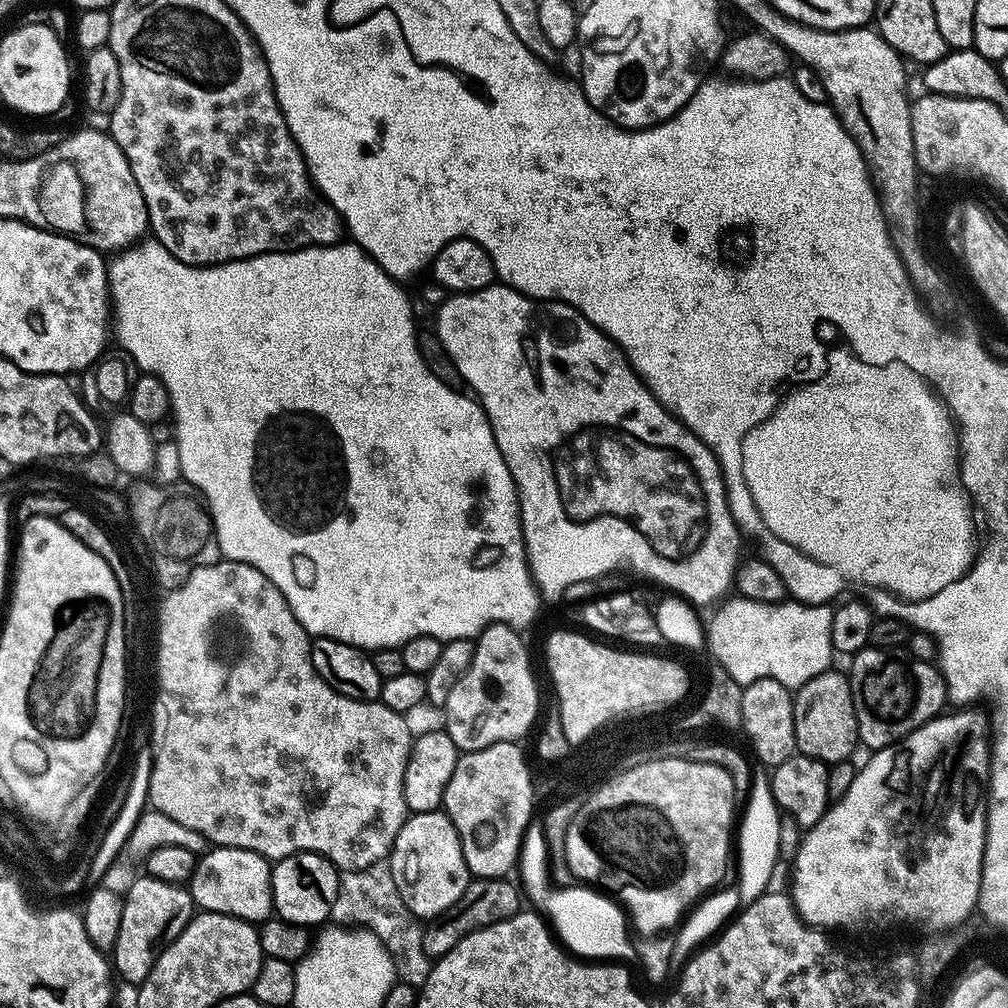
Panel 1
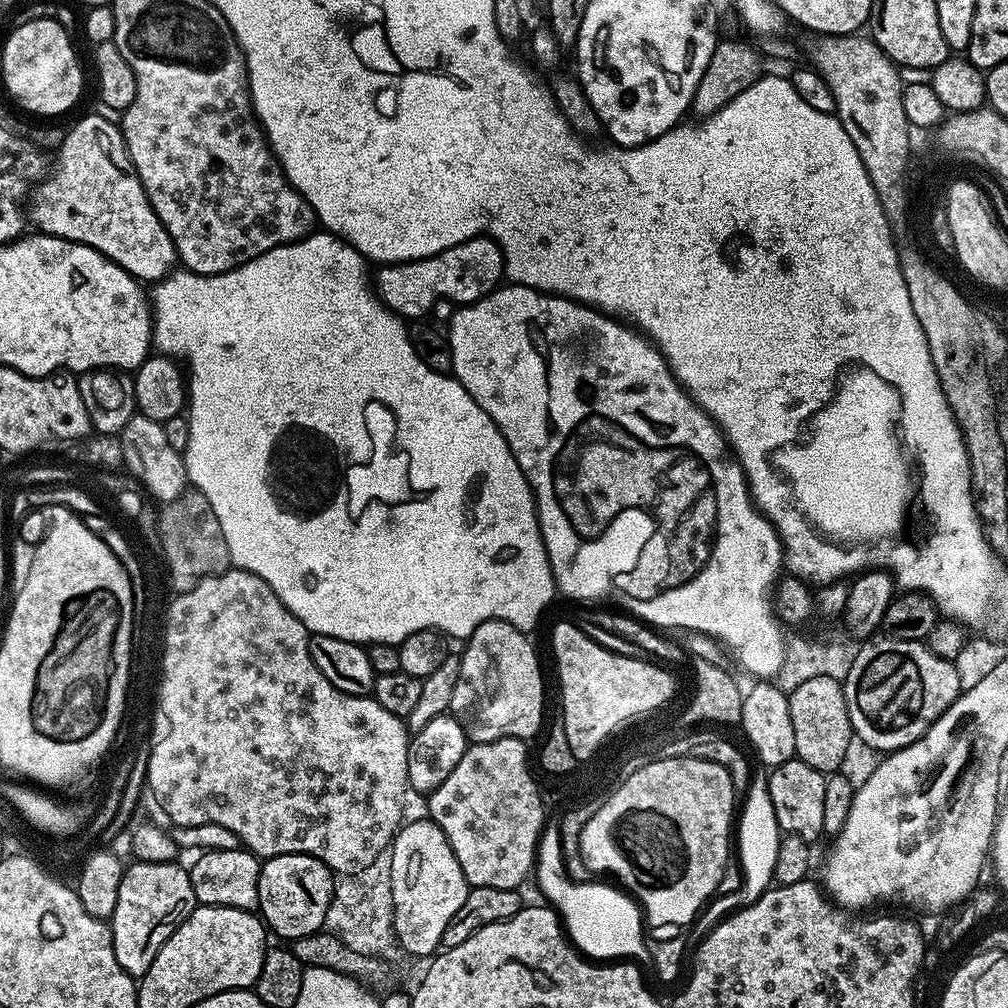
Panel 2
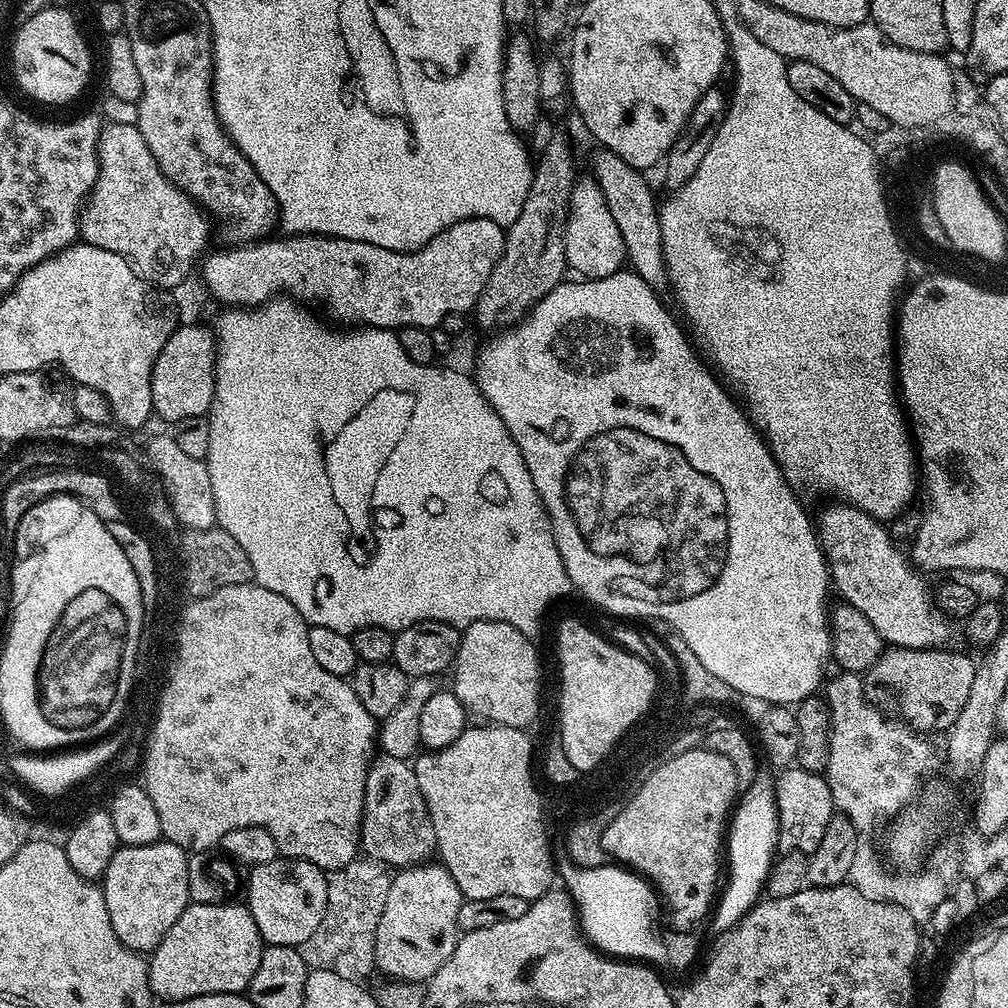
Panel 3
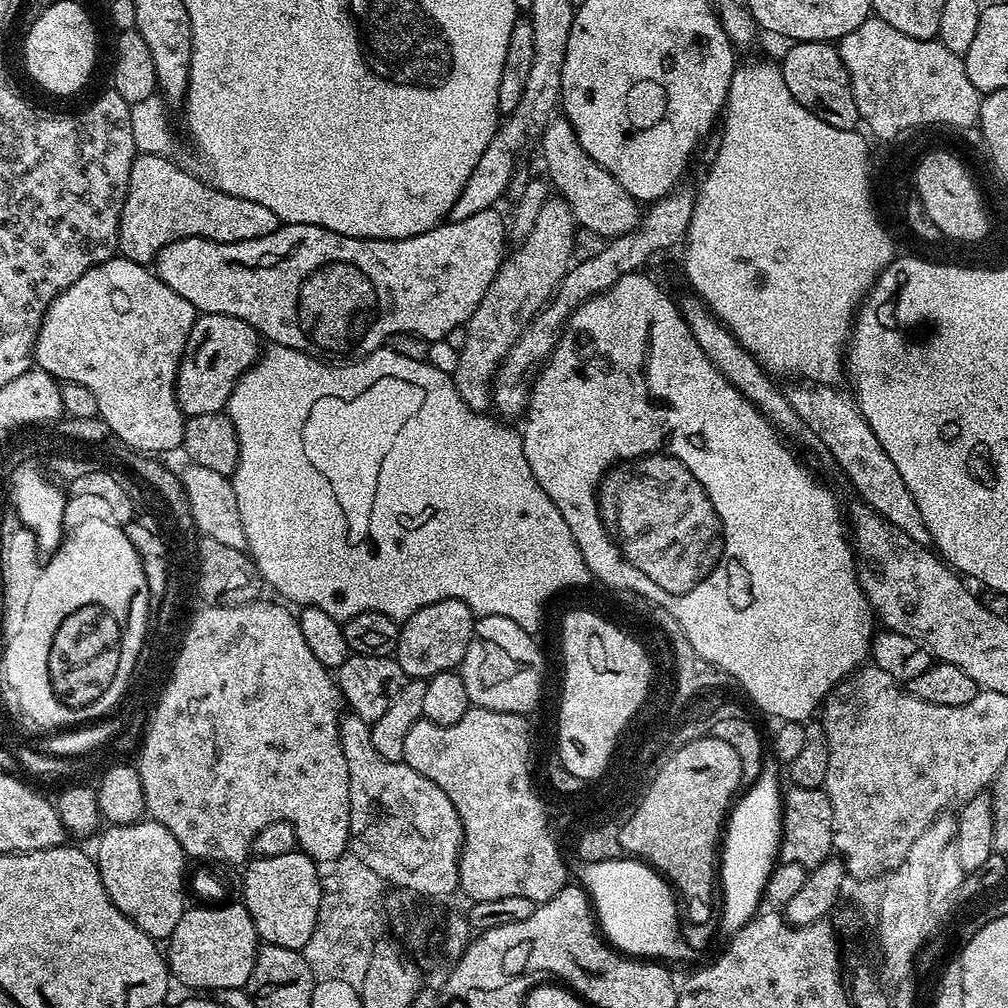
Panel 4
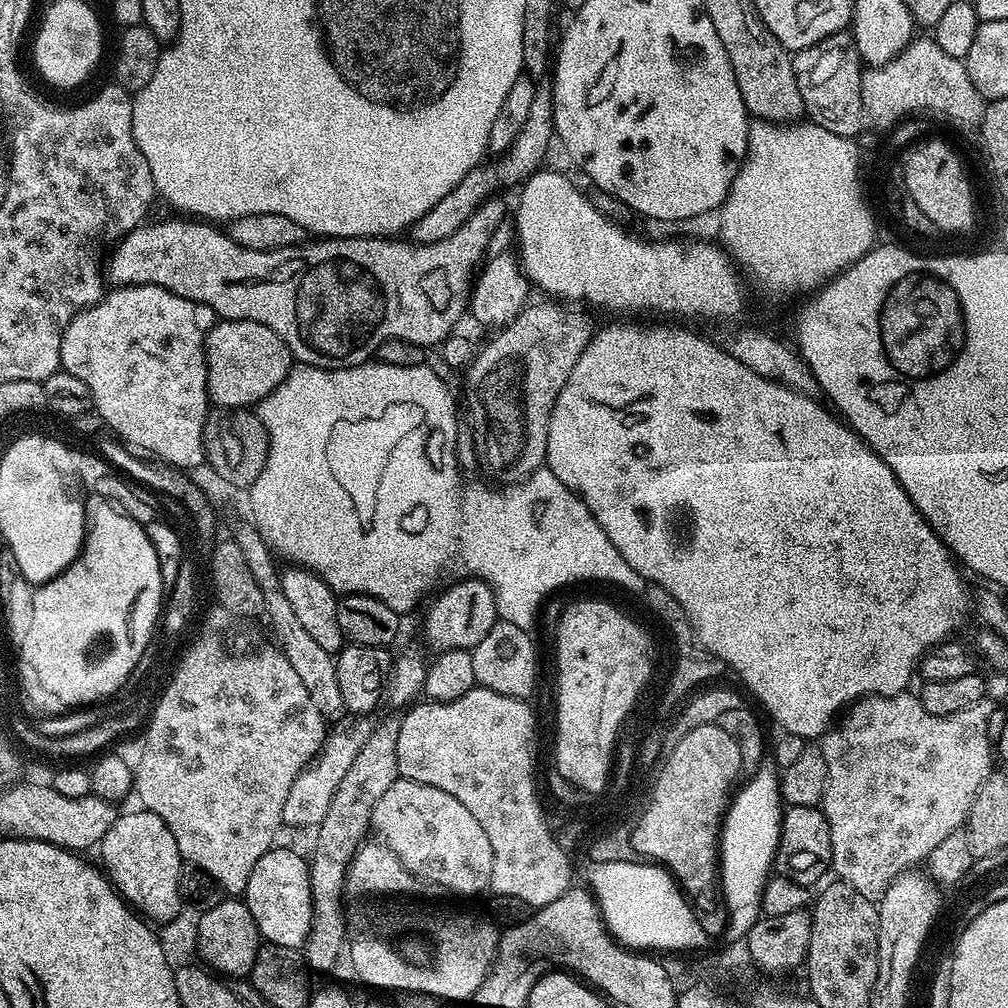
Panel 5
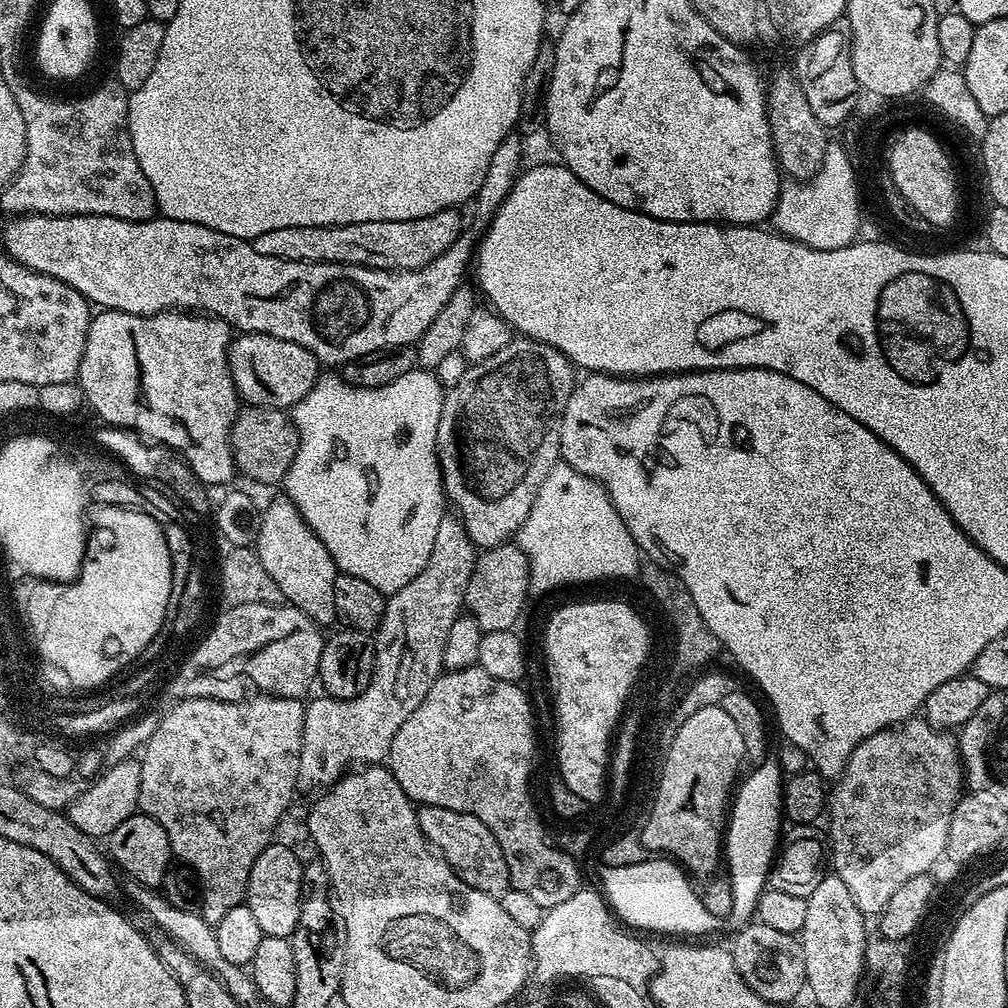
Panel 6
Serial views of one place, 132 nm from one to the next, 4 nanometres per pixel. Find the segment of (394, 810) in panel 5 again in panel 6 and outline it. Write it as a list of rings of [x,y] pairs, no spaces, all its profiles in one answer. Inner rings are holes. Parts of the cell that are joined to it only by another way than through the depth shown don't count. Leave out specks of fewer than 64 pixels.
[[[423,805],[417,811],[418,826],[425,841],[433,844],[442,857],[443,863],[460,879],[461,884],[474,886],[482,894],[500,897],[510,887],[506,858],[488,827],[470,814],[458,810],[446,810],[442,806]]]

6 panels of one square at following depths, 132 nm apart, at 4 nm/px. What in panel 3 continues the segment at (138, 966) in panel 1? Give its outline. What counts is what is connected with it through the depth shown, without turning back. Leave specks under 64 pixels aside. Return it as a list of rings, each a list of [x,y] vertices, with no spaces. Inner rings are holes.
[[[163,838],[146,846],[125,844],[110,858],[110,866],[106,866],[102,877],[104,901],[114,934],[130,950],[150,954],[187,910],[189,859],[185,849]]]

